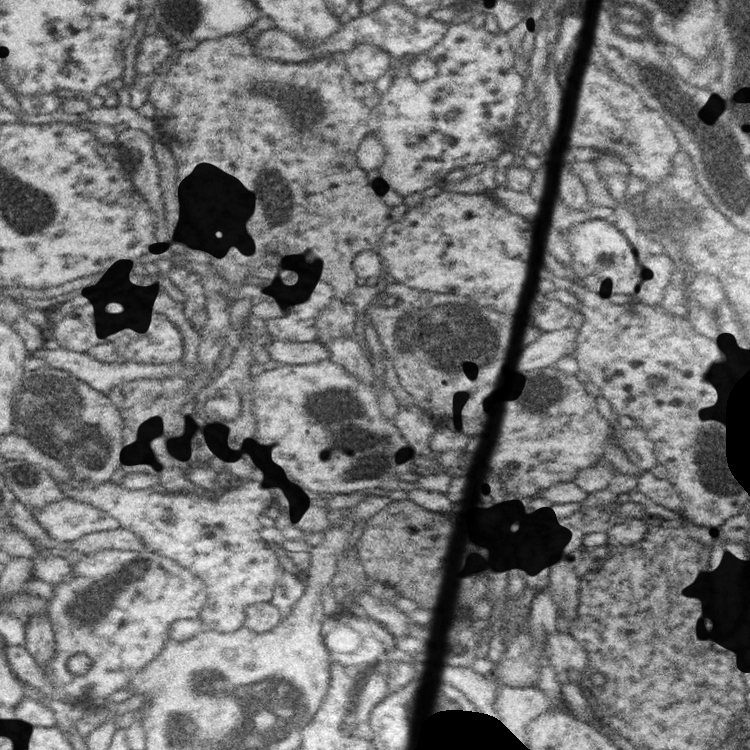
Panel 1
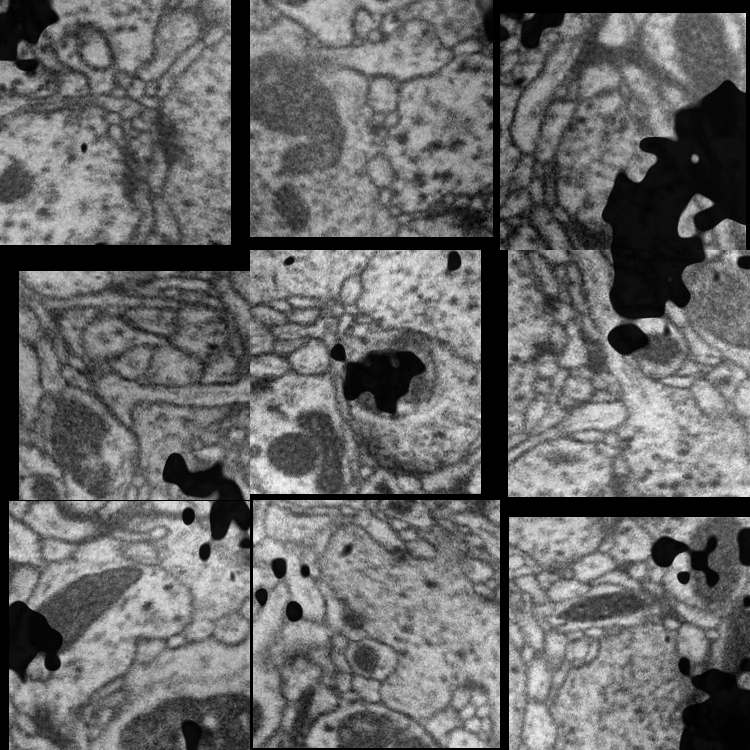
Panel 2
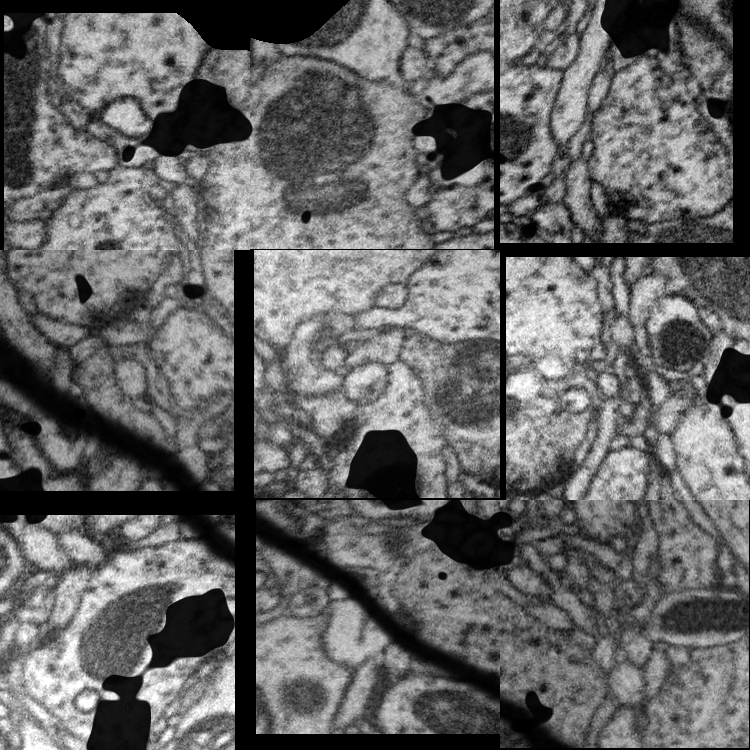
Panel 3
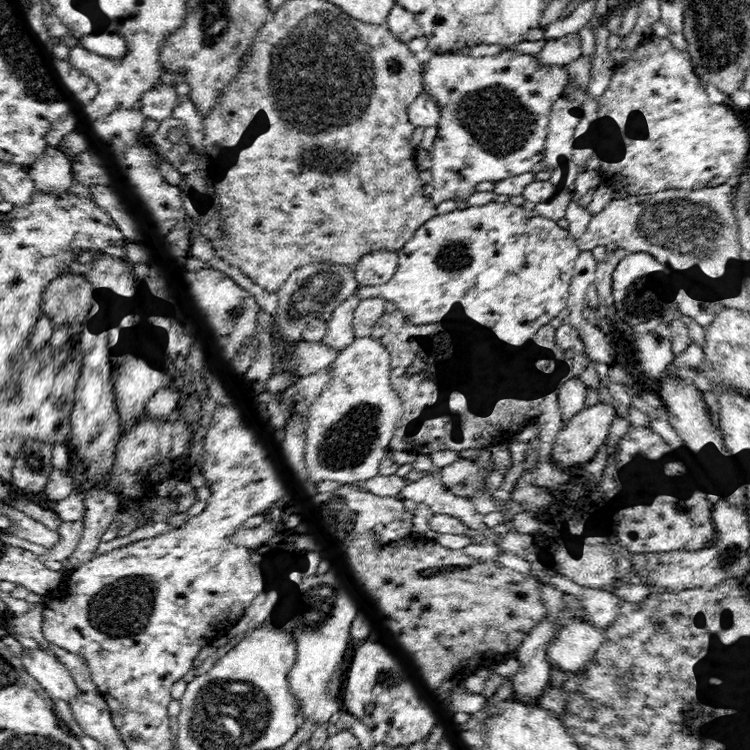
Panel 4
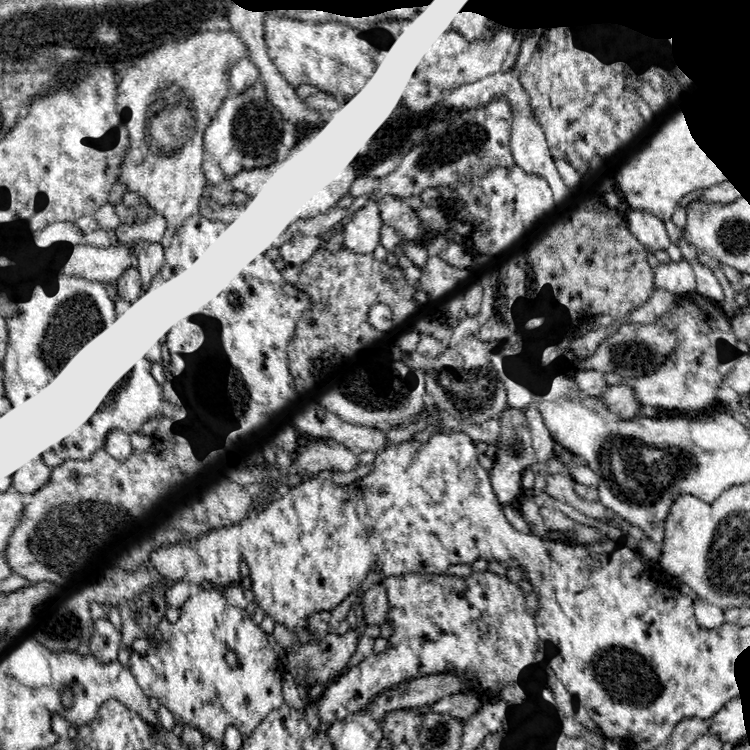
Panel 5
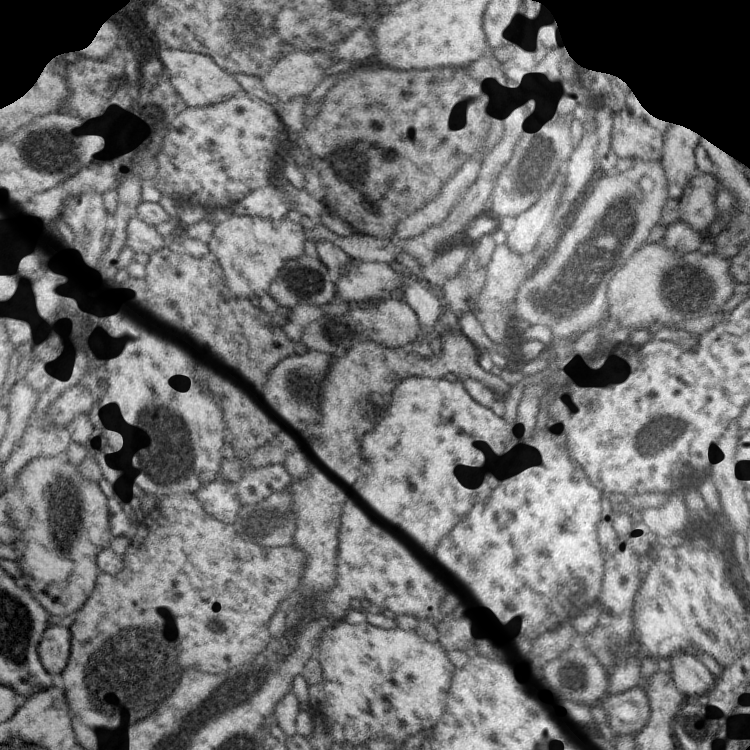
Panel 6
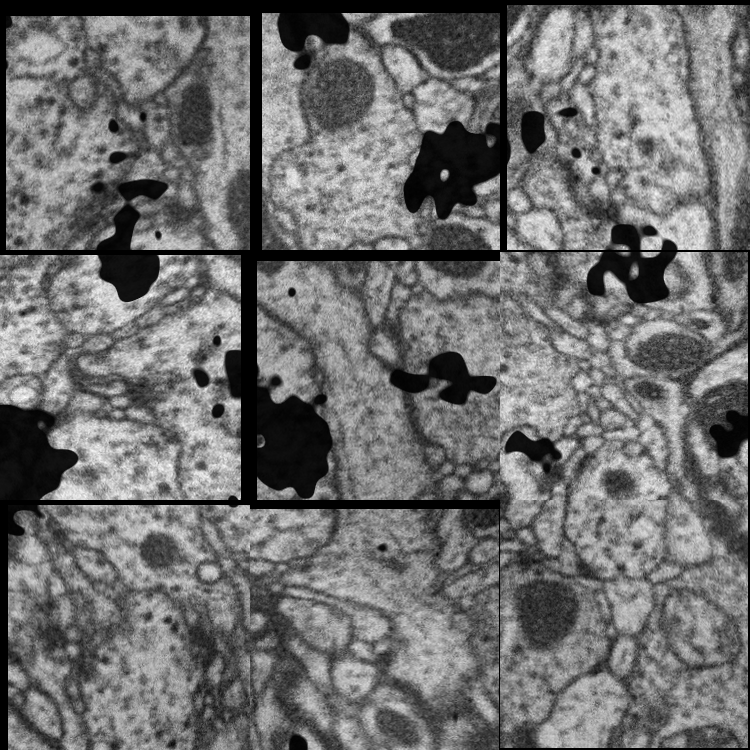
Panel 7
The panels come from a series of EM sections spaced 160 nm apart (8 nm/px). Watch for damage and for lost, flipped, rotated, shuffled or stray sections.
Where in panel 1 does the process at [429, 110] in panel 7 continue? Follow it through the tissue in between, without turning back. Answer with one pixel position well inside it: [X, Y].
[436, 127]

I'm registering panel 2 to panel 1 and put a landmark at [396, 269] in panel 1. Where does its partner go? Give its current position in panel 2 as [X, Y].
[379, 303]

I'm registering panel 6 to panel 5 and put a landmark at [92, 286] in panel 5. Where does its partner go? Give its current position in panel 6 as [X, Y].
[48, 448]

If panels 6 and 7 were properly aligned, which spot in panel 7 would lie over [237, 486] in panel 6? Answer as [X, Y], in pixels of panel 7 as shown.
[392, 282]

